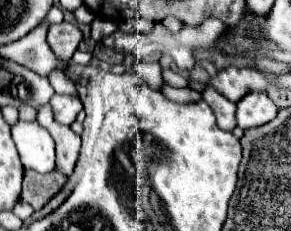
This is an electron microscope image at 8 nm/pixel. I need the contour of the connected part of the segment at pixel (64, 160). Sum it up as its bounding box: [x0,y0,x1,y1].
[36,105,80,175]

